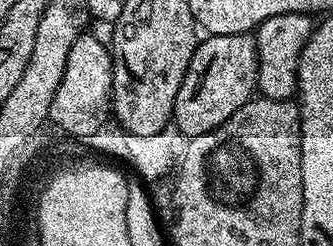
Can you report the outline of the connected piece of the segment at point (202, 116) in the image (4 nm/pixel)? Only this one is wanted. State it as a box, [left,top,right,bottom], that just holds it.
[172,32,257,138]

